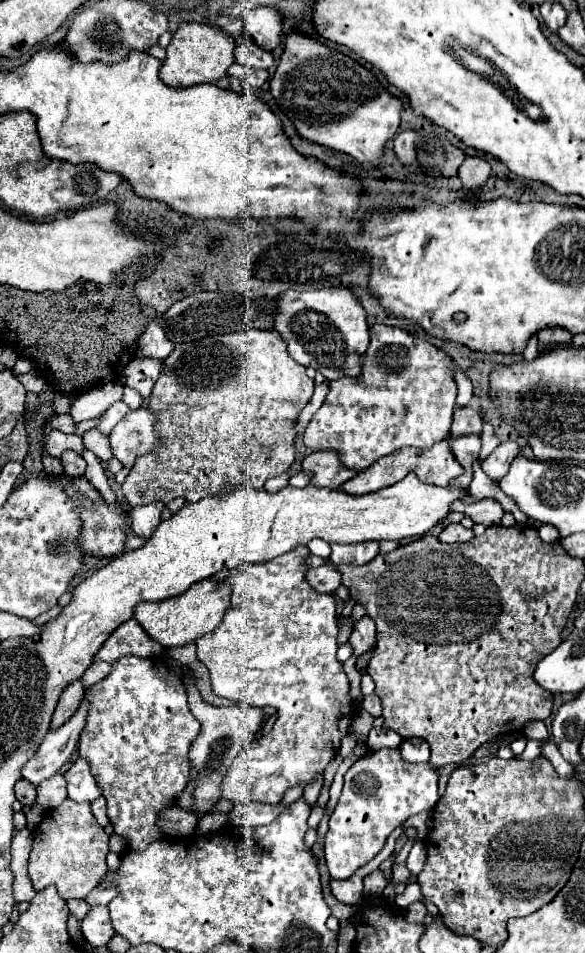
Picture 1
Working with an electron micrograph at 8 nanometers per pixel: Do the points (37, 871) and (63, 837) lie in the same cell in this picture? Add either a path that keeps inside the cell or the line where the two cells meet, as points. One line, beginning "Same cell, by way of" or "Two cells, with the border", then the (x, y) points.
Same cell, by way of (47, 852)

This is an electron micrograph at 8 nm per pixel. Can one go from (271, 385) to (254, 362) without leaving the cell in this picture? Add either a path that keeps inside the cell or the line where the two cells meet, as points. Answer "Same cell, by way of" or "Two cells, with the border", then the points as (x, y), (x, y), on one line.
Same cell, by way of (262, 373)

